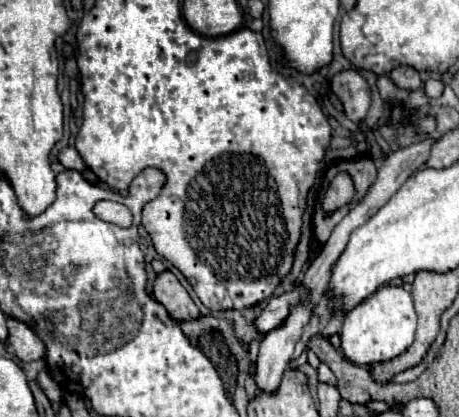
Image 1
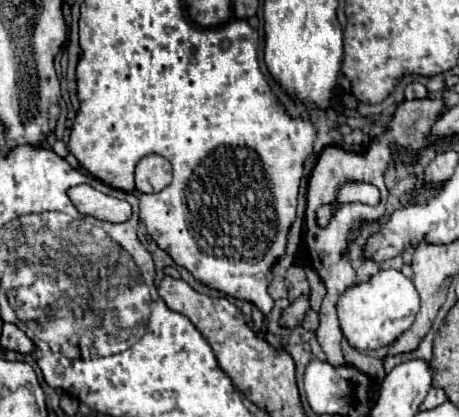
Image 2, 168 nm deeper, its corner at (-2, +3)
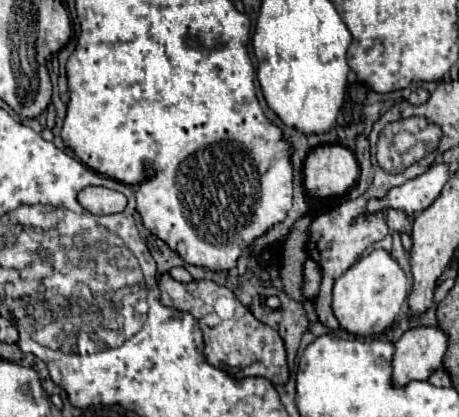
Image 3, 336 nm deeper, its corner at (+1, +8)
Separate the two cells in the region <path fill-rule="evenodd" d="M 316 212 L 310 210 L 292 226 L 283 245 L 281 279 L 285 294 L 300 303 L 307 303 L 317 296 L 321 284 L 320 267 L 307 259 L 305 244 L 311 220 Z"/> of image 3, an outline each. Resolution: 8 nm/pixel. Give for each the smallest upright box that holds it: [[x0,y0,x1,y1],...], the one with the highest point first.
[[281,210,316,303],[303,259,321,299]]

